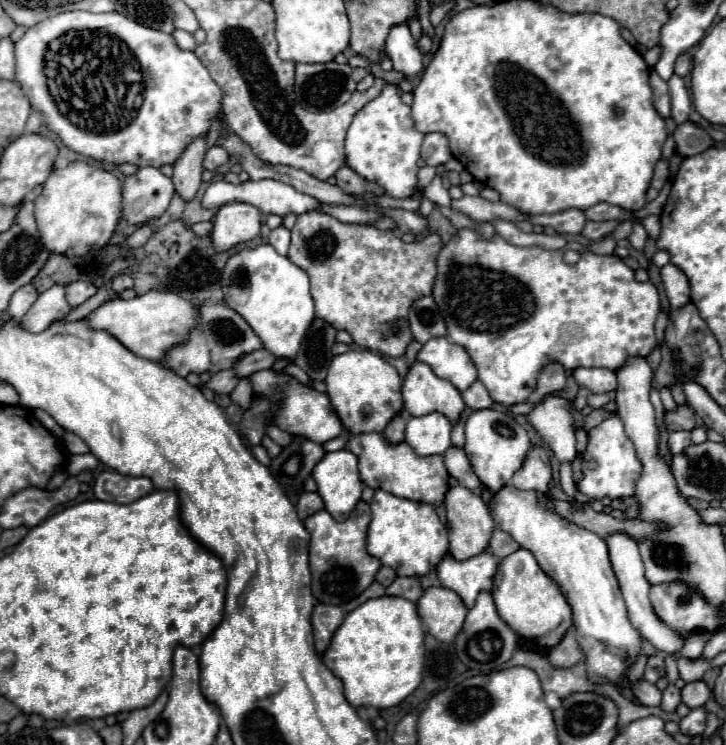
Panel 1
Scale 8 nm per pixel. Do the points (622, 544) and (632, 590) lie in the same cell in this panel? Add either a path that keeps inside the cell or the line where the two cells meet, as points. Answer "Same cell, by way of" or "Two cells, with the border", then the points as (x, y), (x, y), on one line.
Same cell, by way of (628, 567)

